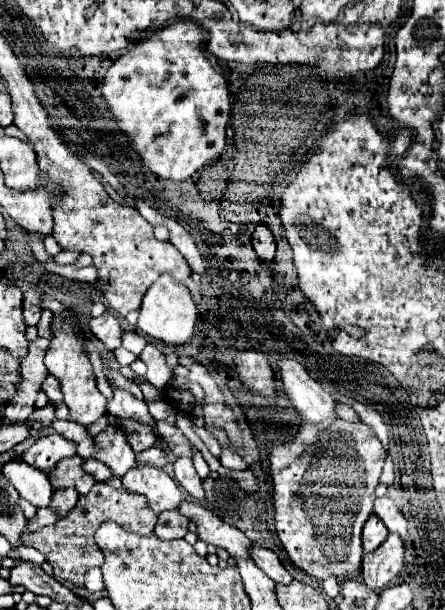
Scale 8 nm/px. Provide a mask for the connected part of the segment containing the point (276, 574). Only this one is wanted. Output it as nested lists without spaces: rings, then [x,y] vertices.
[[[252,545],[252,559],[276,583],[290,583],[292,581],[290,573],[284,569],[284,565],[280,563],[280,559],[276,557],[274,551],[264,549],[264,547],[258,547],[258,545]]]

